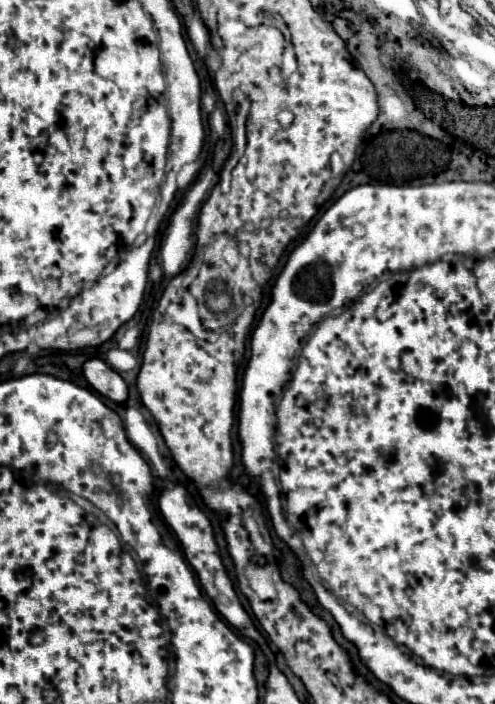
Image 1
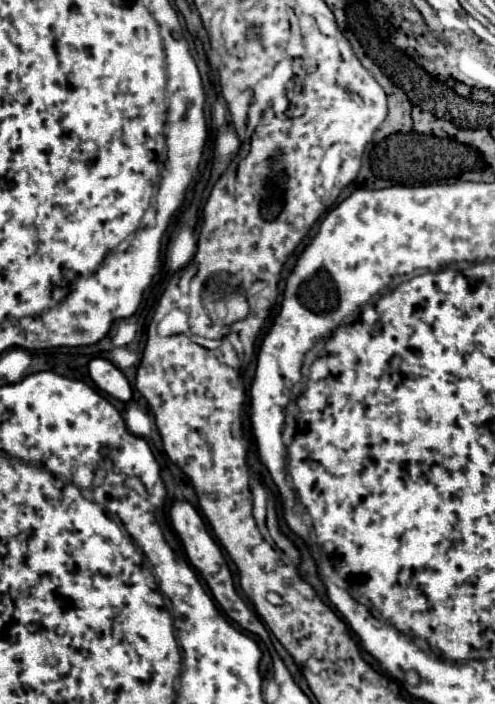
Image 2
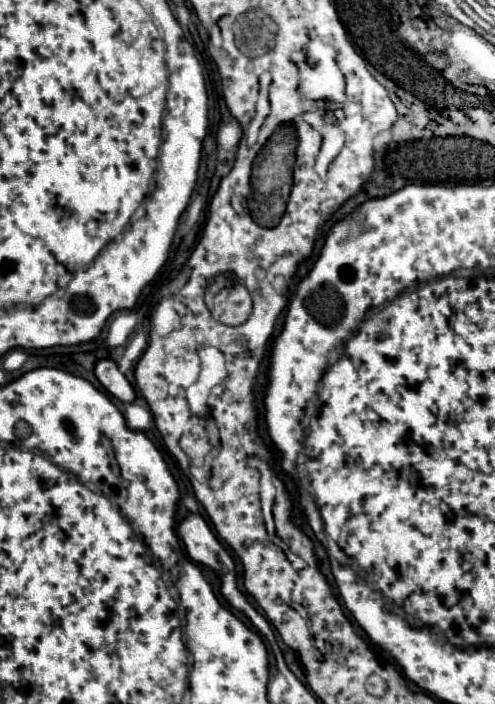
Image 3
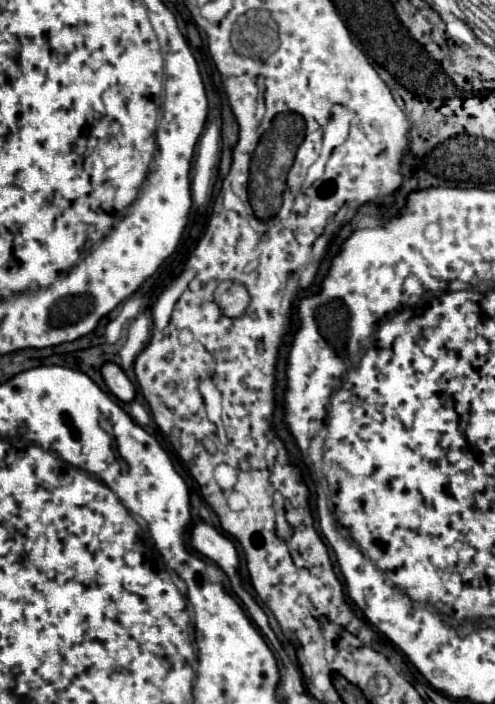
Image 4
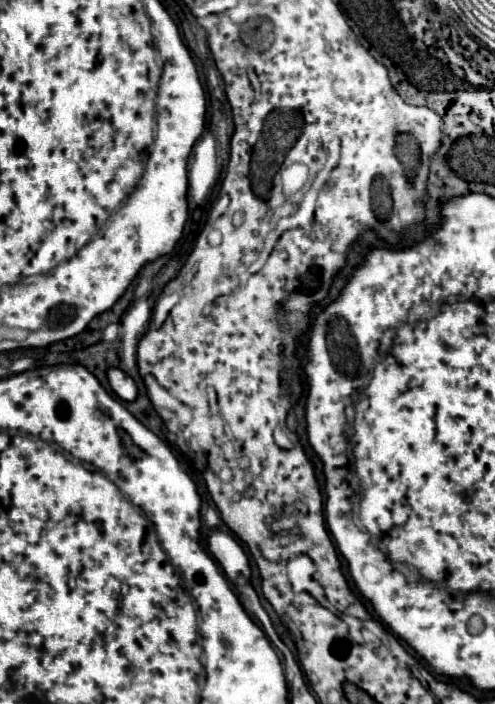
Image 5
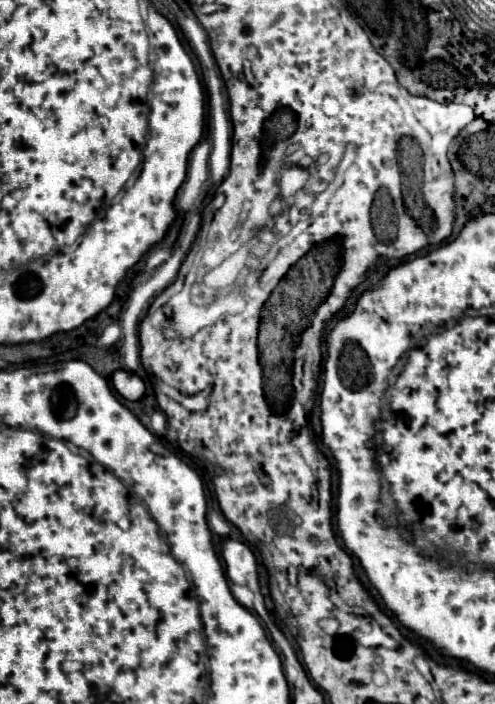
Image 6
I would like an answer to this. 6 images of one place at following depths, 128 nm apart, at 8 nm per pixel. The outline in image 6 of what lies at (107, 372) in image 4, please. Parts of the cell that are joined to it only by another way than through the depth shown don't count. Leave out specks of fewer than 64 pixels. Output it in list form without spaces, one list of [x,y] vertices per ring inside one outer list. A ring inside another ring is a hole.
[[[116,370],[112,374],[112,384],[114,384],[116,392],[126,400],[140,400],[146,392],[142,378],[136,376],[134,372],[128,372],[128,370]]]

